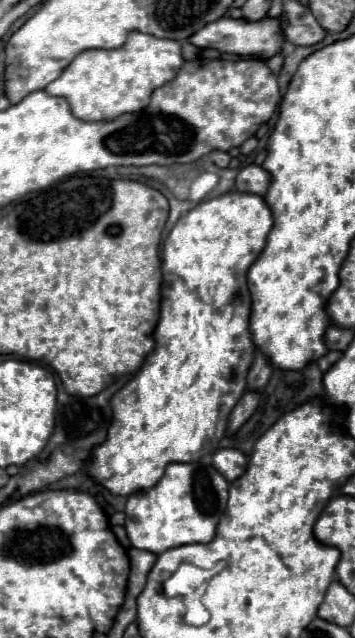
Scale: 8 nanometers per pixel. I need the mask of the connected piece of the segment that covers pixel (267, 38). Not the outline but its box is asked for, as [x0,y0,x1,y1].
[189,18,285,58]

